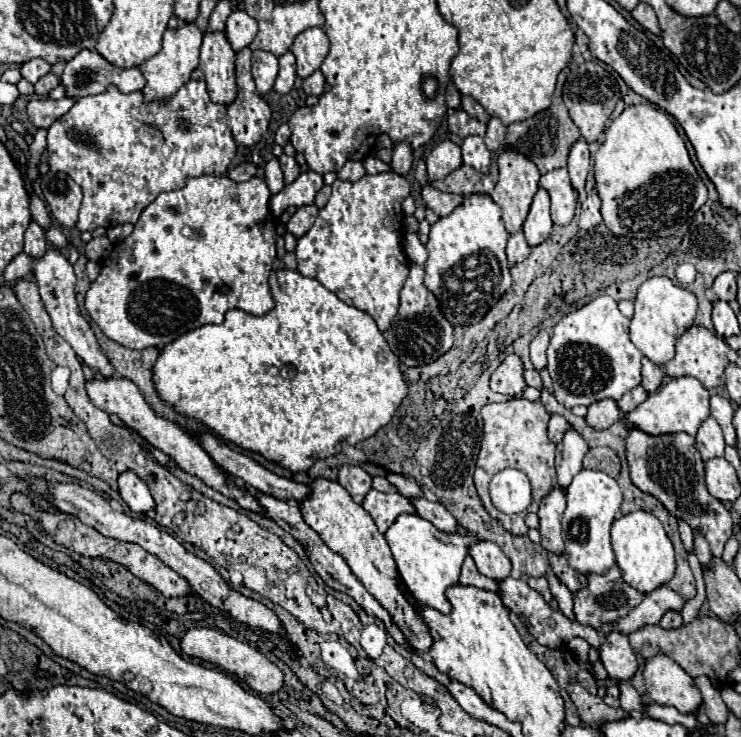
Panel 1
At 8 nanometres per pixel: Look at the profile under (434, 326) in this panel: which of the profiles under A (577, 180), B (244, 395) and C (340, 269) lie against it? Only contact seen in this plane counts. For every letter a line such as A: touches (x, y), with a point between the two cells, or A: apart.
A: apart
B: touches (392, 351)
C: touches (399, 298)

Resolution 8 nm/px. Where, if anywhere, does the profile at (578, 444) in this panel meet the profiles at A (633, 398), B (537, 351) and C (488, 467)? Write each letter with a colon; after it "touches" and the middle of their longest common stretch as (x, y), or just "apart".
A: apart
B: apart
C: touches (554, 465)

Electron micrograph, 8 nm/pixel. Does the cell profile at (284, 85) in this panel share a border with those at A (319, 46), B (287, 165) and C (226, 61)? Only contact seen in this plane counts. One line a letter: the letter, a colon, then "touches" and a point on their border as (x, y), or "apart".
A: touches (295, 62)
B: apart
C: apart

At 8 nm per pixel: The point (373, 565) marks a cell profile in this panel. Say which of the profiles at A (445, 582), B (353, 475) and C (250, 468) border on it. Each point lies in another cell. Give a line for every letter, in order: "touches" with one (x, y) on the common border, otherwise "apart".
A: touches (396, 565)
B: touches (348, 493)
C: touches (308, 494)

